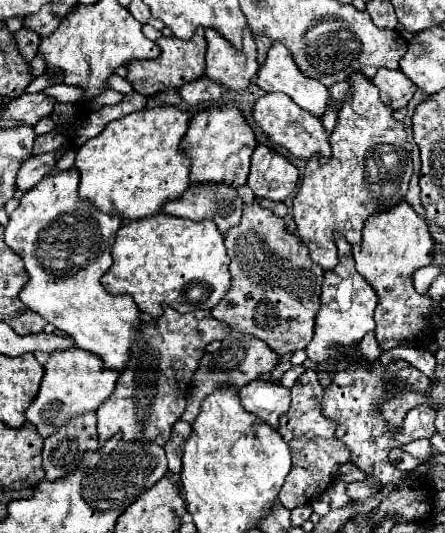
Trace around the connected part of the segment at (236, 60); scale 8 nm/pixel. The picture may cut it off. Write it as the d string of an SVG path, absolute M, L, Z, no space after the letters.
M244 29L243 49L236 51L216 31L206 31L206 71L204 75L232 91L244 91L258 71L256 45L250 29Z

